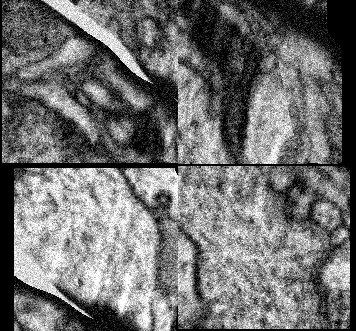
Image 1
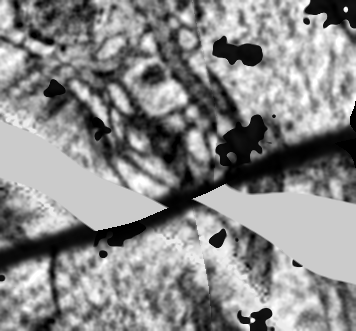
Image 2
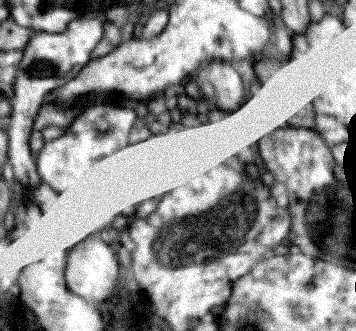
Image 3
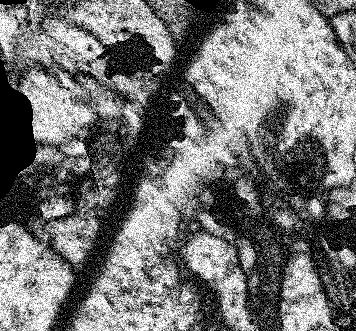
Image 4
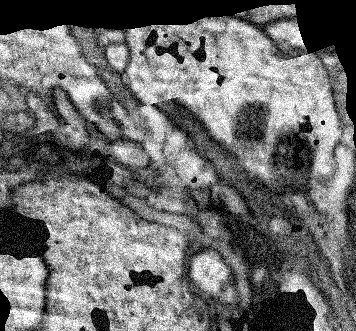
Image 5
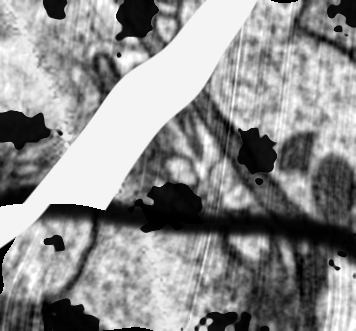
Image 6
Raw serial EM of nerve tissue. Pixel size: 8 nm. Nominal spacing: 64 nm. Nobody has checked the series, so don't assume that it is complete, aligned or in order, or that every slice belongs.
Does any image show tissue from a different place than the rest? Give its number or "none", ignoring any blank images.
3

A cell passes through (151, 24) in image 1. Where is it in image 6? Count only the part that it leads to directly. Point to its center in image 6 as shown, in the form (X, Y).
(166, 26)

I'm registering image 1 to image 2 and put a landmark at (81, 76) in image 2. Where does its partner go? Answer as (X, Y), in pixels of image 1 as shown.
(45, 81)

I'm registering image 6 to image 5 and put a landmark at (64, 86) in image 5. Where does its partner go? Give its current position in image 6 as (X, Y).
(108, 54)

